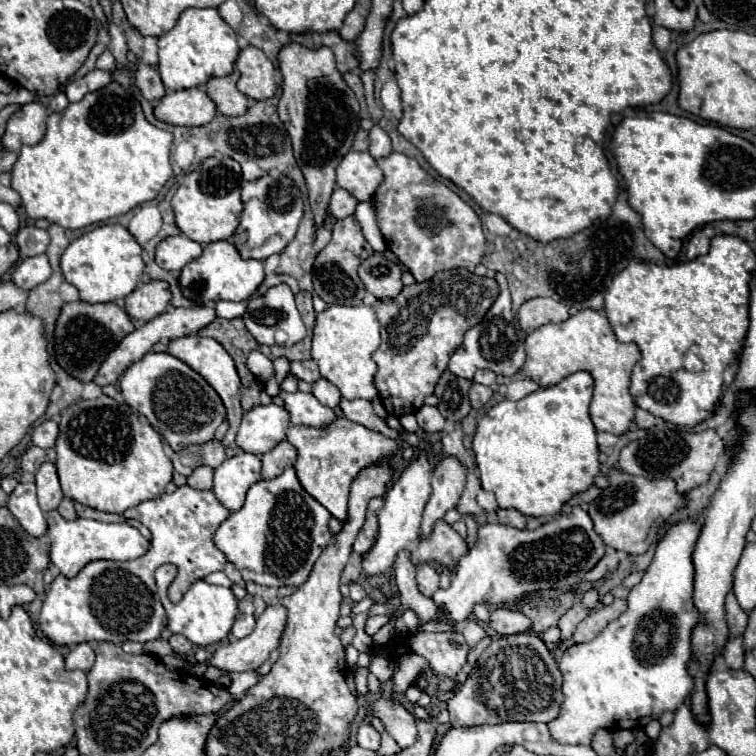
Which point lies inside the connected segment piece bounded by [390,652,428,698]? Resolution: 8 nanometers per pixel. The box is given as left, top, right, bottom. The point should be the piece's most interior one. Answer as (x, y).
(411, 664)

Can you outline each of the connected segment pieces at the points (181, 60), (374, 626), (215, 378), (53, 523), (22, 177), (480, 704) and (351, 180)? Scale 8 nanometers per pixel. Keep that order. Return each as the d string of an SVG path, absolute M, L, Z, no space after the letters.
M186 8L176 26L158 38L158 72L168 90L196 88L210 78L228 76L238 52L236 32L220 18L216 8Z
M370 616L365 625L365 632L368 634L368 636L374 636L384 624L388 624L388 616Z
M190 334L190 336L182 336L182 338L172 340L170 346L168 346L168 352L170 354L176 354L176 358L180 358L182 362L188 362L188 366L192 366L200 376L204 376L206 382L212 382L212 388L220 394L220 398L222 398L222 402L226 406L228 424L230 424L230 430L226 432L222 444L226 448L236 448L234 438L236 438L236 432L238 432L238 426L240 426L242 406L240 406L240 378L238 378L236 366L232 362L232 356L214 338L202 338L202 336L196 336L196 334Z
M58 510L46 512L46 522L50 538L50 562L60 568L66 578L74 578L92 560L132 560L146 554L150 548L150 540L146 540L138 528L132 528L124 522L108 524L86 518L66 520Z
M108 84L102 90L86 94L80 102L48 116L46 136L36 146L24 146L12 168L12 188L20 194L26 214L34 220L48 220L62 228L84 228L108 218L122 216L132 208L150 202L172 176L170 166L172 134L152 126L140 108L140 102L120 88Z
M532 632L496 638L480 656L460 692L448 700L452 726L500 722L550 722L562 704L562 674L546 644Z
M348 152L336 168L338 186L348 190L358 202L374 198L382 182L382 170L368 152Z

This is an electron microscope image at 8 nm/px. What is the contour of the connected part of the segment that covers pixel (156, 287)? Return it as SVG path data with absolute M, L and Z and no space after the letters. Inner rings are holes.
M150 280L126 296L124 310L136 324L142 324L142 322L150 322L152 318L166 312L168 304L170 304L168 282Z

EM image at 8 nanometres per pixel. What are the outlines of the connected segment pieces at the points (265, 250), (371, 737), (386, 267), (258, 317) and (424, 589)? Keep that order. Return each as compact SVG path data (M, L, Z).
M266 174L264 178L258 178L254 182L244 182L242 186L242 202L244 210L240 216L238 230L232 238L236 250L244 260L266 260L272 254L280 254L286 244L294 238L300 218L304 214L304 204L302 204L302 194L296 188L296 184L286 178L286 176L270 176Z
M364 722L358 728L358 738L356 740L358 740L358 744L362 748L368 748L368 750L378 750L378 746L380 746L380 734L378 734L378 730L372 724L368 724L368 722Z
M372 254L366 260L362 260L358 274L366 290L380 300L396 298L396 294L402 290L402 270L384 254Z
M278 284L274 288L270 288L264 296L252 296L248 300L248 310L242 316L246 328L250 330L250 334L260 342L260 344L280 344L280 346L292 346L296 342L300 342L306 336L306 328L300 320L300 314L296 310L294 304L294 294L290 292L288 284Z
M422 564L418 566L416 582L418 582L418 590L430 598L438 590L438 572L430 564Z

